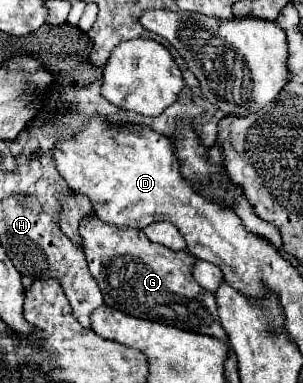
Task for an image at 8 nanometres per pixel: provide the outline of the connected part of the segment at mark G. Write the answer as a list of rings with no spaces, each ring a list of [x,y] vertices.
[[[97,217],[81,221],[79,233],[85,243],[89,271],[105,297],[105,305],[139,319],[227,341],[227,333],[219,323],[213,293],[201,289],[193,279],[191,271],[197,259],[191,253],[171,251],[163,245],[151,243],[141,229],[117,229],[105,225]]]

